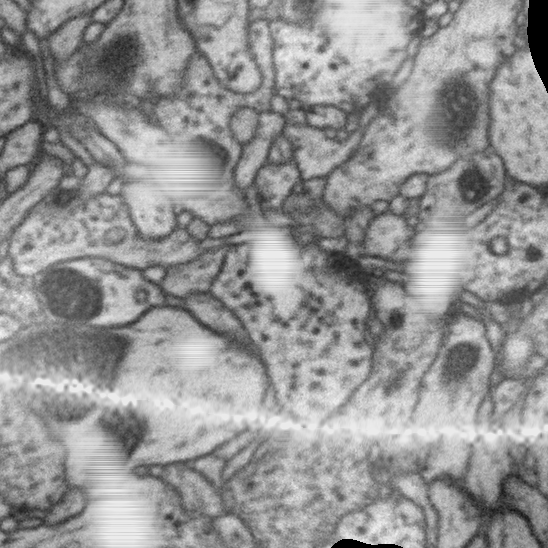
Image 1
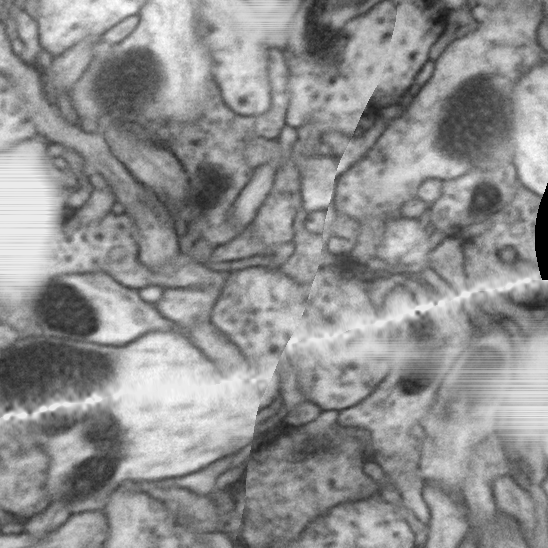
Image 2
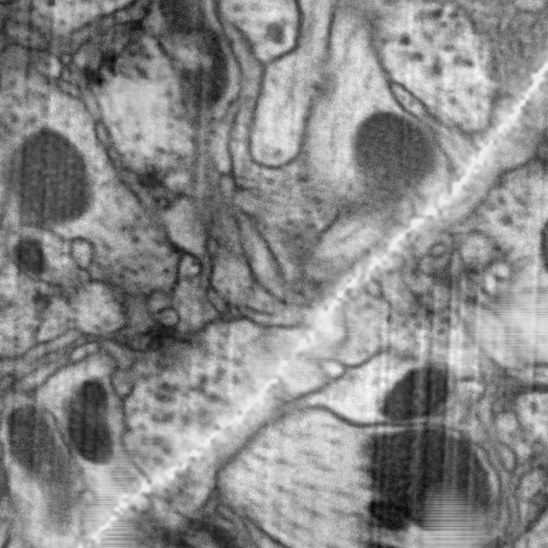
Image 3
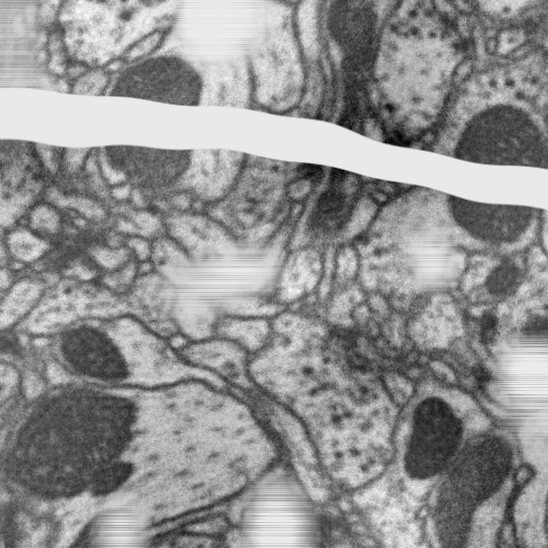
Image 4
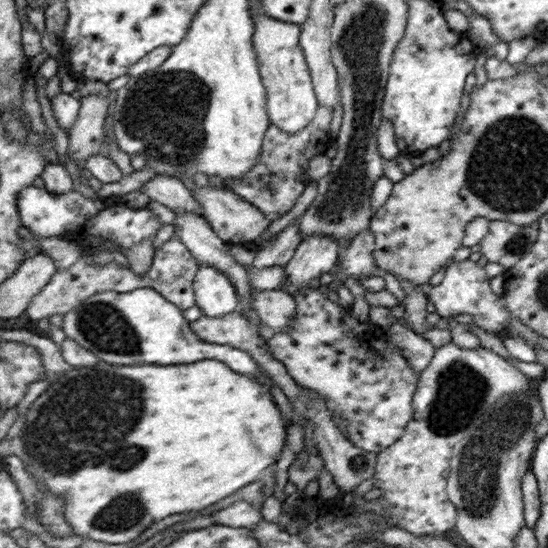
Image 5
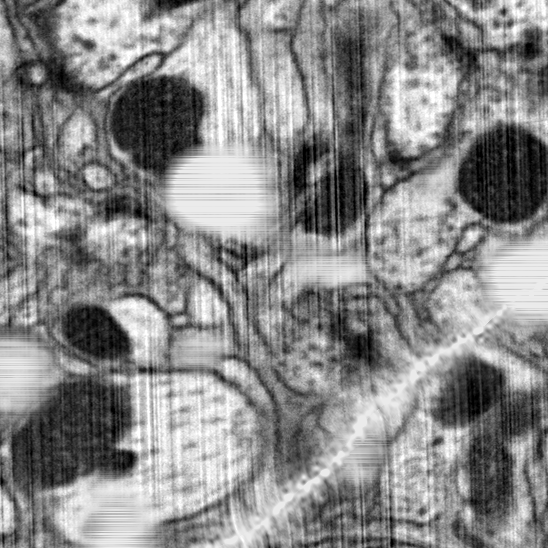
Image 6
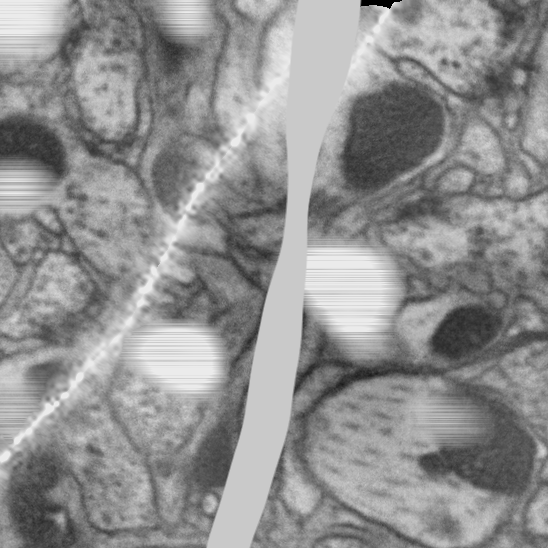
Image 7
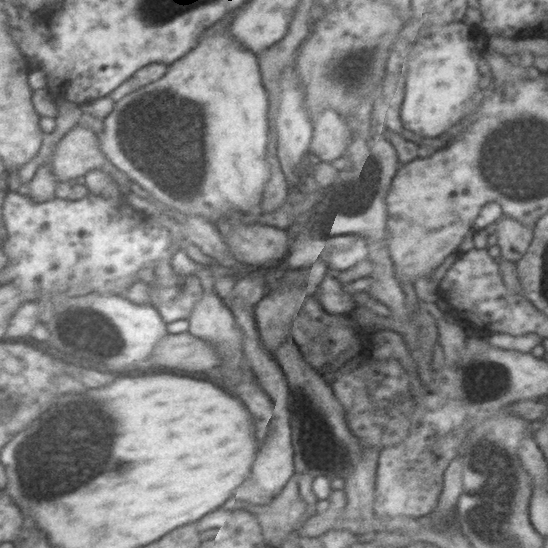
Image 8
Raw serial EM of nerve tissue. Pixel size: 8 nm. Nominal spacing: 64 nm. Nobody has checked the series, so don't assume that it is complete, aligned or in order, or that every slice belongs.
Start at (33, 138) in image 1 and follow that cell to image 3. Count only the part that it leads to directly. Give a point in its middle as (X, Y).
(475, 250)

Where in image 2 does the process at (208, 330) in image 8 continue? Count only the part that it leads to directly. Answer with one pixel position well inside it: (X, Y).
(160, 244)

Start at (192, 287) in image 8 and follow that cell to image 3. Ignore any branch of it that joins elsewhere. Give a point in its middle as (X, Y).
(373, 325)

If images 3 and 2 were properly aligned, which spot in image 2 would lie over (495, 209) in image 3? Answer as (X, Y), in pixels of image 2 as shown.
(8, 114)

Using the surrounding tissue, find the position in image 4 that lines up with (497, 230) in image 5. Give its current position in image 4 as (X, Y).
(480, 265)

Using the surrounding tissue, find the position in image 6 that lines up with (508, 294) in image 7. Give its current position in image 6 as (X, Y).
(48, 290)

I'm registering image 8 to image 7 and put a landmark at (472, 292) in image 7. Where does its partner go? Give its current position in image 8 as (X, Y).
(85, 296)

